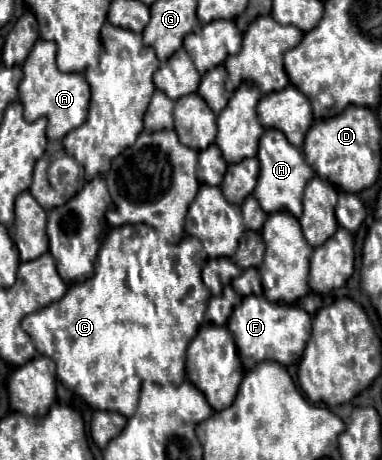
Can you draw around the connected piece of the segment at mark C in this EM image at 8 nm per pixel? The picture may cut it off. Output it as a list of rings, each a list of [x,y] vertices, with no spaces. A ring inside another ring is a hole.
[[[124,224],[124,226],[112,228],[108,232],[108,236],[104,238],[100,250],[98,250],[98,258],[96,258],[96,264],[94,264],[94,274],[90,278],[86,278],[84,282],[72,284],[62,300],[52,302],[48,306],[44,306],[44,308],[28,314],[22,320],[22,328],[34,340],[36,350],[42,356],[48,356],[48,358],[54,360],[54,364],[56,364],[56,376],[58,376],[58,380],[68,390],[72,390],[74,394],[82,396],[96,410],[118,410],[120,414],[124,414],[126,418],[130,418],[130,414],[134,414],[134,410],[136,410],[140,384],[144,380],[158,382],[160,386],[170,386],[170,384],[178,384],[178,382],[186,380],[186,350],[188,350],[188,344],[192,342],[192,338],[198,332],[198,326],[200,326],[200,322],[204,318],[206,298],[210,298],[210,292],[206,290],[206,286],[202,282],[202,276],[200,276],[202,266],[204,266],[202,244],[194,236],[186,236],[178,244],[160,244],[160,240],[156,238],[156,230],[152,226],[146,226],[146,224]]]

